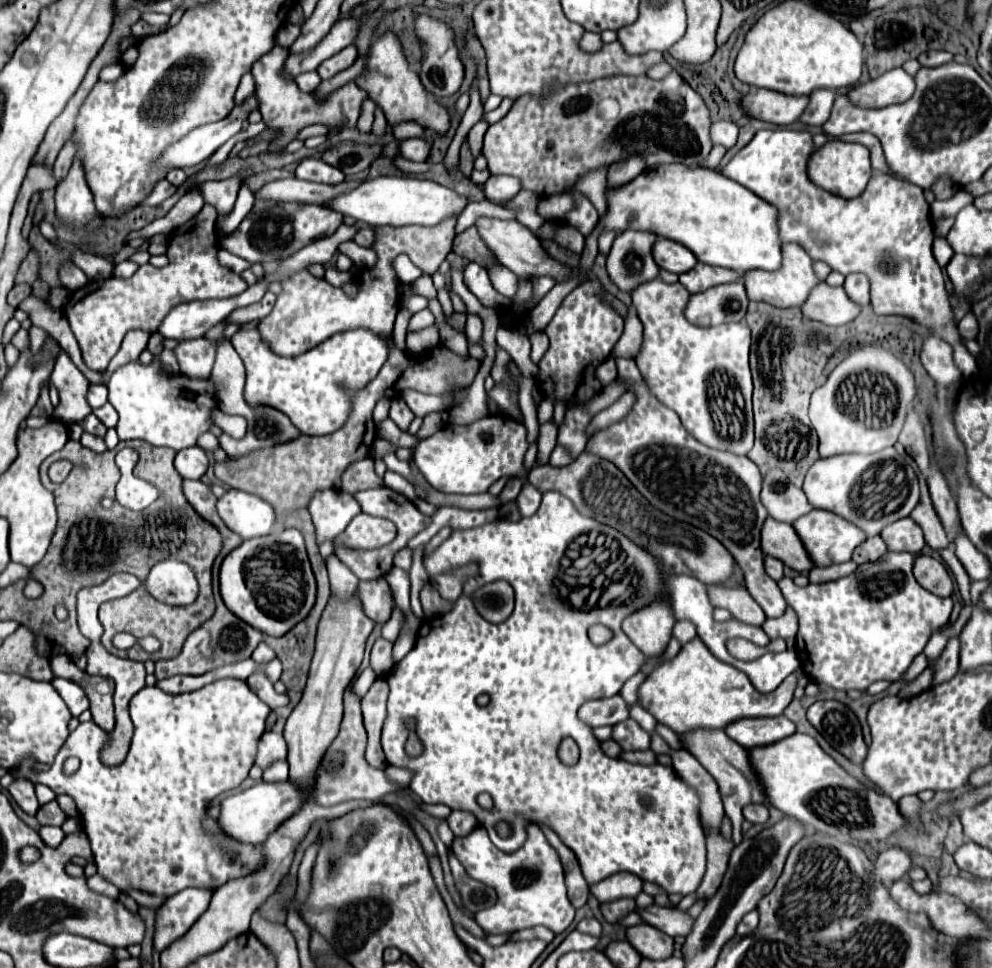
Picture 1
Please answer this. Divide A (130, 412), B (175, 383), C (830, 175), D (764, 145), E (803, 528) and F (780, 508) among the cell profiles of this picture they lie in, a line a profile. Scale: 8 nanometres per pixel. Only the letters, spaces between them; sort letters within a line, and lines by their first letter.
A B
C
D
E
F

